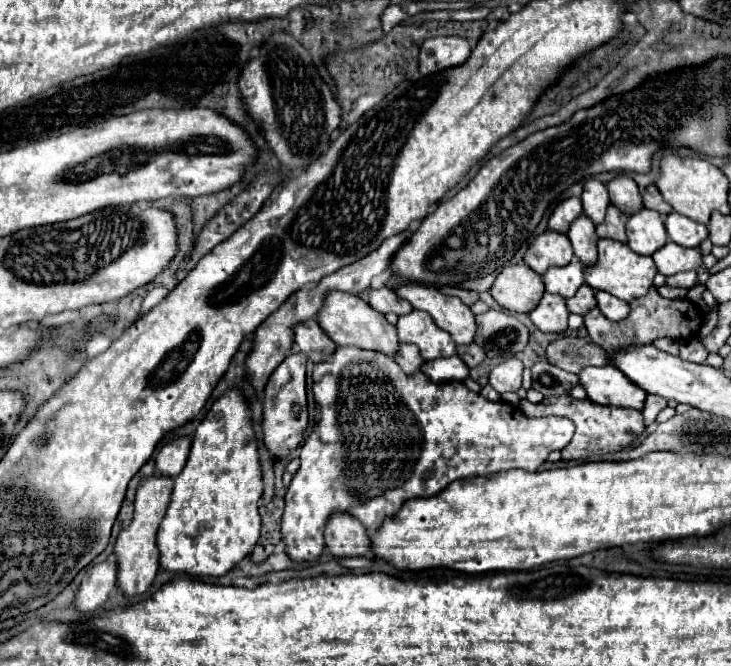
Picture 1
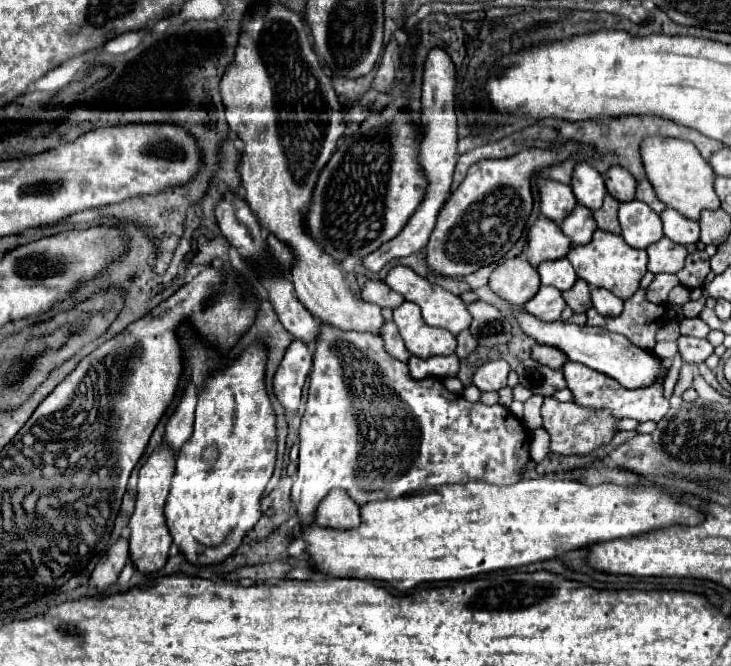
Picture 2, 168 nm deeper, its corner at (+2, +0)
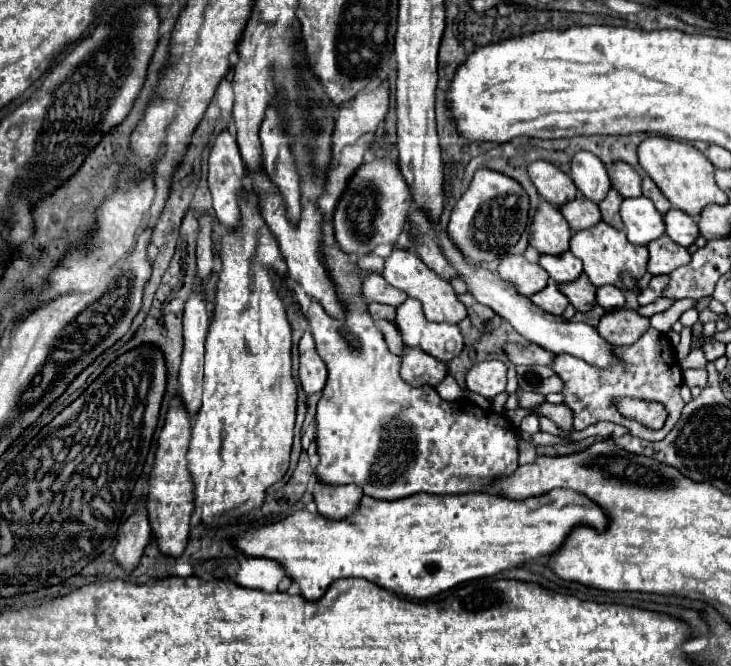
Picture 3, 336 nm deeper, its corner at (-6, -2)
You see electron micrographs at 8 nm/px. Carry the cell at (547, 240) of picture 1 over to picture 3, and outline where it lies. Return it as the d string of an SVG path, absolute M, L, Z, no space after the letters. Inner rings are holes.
M541 202L531 222L529 244L539 254L559 256L569 250L569 240L571 240L571 228L563 218L561 210L547 202Z

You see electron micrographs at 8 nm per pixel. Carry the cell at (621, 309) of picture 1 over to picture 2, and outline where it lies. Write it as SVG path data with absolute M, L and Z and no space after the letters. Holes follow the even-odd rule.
M593 288L591 300L593 300L593 306L597 308L597 312L603 316L619 316L623 310L623 300L605 288Z

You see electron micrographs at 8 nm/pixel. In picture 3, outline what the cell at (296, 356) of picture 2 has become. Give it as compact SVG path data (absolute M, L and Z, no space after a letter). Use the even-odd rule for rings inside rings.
M307 330L299 342L299 382L303 392L315 394L321 392L327 380L327 368L321 356L315 350L315 340L311 336L311 330Z

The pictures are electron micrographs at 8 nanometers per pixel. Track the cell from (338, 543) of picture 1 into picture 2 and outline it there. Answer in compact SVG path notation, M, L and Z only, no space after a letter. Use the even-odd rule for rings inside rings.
M333 488L317 506L315 522L319 526L333 526L339 530L349 530L359 526L359 506L347 496L343 488Z

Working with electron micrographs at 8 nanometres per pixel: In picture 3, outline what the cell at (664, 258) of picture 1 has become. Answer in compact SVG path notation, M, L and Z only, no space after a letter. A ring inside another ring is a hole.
M661 236L659 240L653 240L647 248L649 248L649 272L653 276L671 274L675 268L691 260L691 254L687 252L687 248L675 244L669 236Z

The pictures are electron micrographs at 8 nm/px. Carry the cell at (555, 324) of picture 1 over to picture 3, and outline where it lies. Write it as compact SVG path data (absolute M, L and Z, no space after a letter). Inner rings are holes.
M549 282L547 288L543 288L541 292L533 294L531 302L537 304L541 310L545 310L549 314L555 314L555 316L561 316L565 312L565 308L569 306L567 296L559 292L559 288L557 288L555 282Z

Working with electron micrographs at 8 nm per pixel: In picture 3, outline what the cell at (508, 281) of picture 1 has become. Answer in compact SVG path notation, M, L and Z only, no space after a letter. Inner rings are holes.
M505 256L497 272L527 298L531 298L535 292L541 292L549 280L549 274L539 264L527 262L525 256Z

